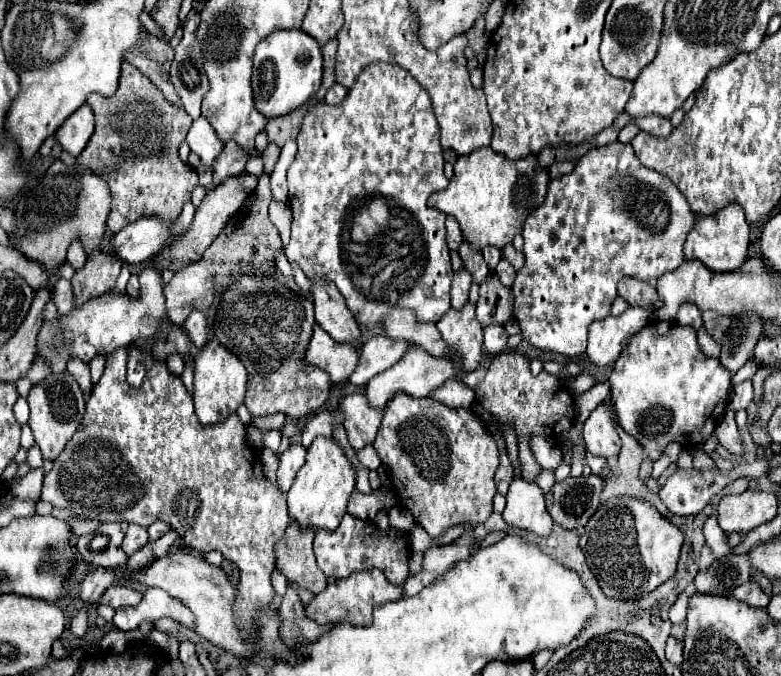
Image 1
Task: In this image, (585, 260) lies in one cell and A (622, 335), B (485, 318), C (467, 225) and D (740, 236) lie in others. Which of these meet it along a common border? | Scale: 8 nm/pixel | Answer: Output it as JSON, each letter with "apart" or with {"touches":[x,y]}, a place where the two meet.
{"A":{"touches":[588,331]},"B":{"touches":[512,302]},"C":{"touches":[536,206]},"D":{"touches":[686,236]}}

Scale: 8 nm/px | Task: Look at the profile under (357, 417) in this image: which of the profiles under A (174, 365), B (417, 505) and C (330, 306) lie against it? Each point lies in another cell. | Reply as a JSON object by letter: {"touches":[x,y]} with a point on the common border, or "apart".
{"A":"apart","B":{"touches":[379,427]},"C":"apart"}

